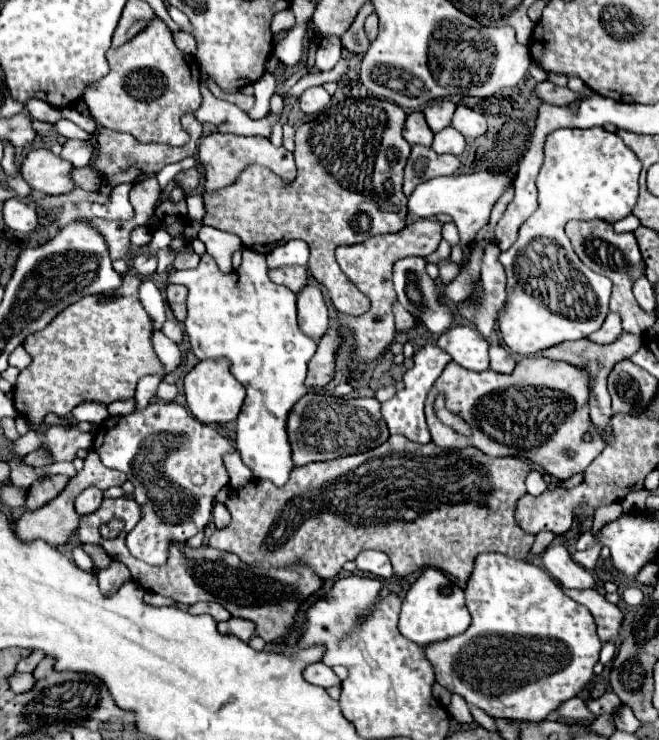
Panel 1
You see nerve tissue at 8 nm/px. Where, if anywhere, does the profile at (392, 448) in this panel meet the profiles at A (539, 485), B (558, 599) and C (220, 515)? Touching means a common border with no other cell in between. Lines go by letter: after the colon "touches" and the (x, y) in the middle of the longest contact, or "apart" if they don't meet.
A: touches (525, 479)
B: touches (492, 551)
C: touches (230, 518)

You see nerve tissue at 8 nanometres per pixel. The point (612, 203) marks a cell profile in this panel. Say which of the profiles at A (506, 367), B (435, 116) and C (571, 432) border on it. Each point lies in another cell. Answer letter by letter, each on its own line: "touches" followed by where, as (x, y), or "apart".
A: touches (508, 349)
B: apart
C: touches (528, 355)

